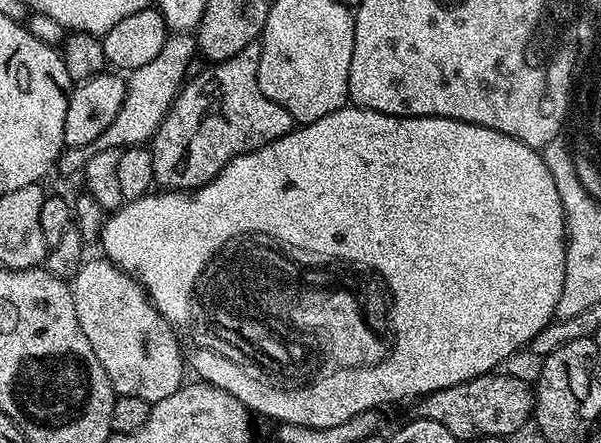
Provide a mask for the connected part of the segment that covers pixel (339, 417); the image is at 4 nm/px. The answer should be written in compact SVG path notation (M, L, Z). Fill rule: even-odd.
M357 106L338 108L316 122L295 127L287 136L270 140L264 146L232 158L232 162L228 162L228 166L224 166L224 170L220 170L220 174L209 180L203 188L195 188L193 191L154 190L135 200L125 201L121 208L111 211L105 217L100 245L106 251L103 252L105 259L133 276L145 288L146 295L155 292L165 306L179 308L184 304L186 278L198 274L198 260L206 260L206 252L214 252L214 244L222 244L220 236L230 236L230 228L254 228L254 220L260 220L267 230L276 230L278 236L294 236L294 244L303 244L310 249L309 252L298 252L298 248L290 248L290 244L286 244L286 248L278 248L278 252L274 252L266 236L254 236L254 240L242 240L242 236L238 236L238 240L234 240L242 256L254 256L254 352L250 352L250 344L242 344L242 336L234 336L234 344L230 344L230 336L222 336L216 324L194 325L194 328L214 328L214 332L206 332L206 336L198 336L198 340L206 340L206 344L222 348L226 357L238 356L238 348L242 348L242 352L246 352L246 360L242 360L242 364L246 364L246 368L254 372L254 377L262 376L262 381L274 384L274 388L280 388L283 392L270 395L254 390L252 379L242 378L239 371L231 368L228 359L219 359L217 354L198 352L193 355L192 372L193 375L198 375L195 377L201 383L211 384L232 394L232 398L236 398L252 414L257 417L267 416L271 422L295 423L296 426L308 427L338 426L362 411L381 409L382 404L394 404L397 400L413 401L427 396L429 392L485 376L493 373L497 364L498 367L505 365L514 352L525 349L530 340L536 338L556 316L557 300L564 285L567 244L565 211L557 194L556 183L545 165L541 151L491 128L439 116L389 116ZM328 256L332 258L329 263L326 262ZM361 264L370 266L370 288L364 296L362 292L366 285L361 282L358 269ZM365 315L370 317L369 335L363 327ZM356 338L364 342L366 352L346 352L346 344L352 343ZM338 372L350 375L342 382L342 388L318 388L318 384L330 380L330 376L338 376Z

